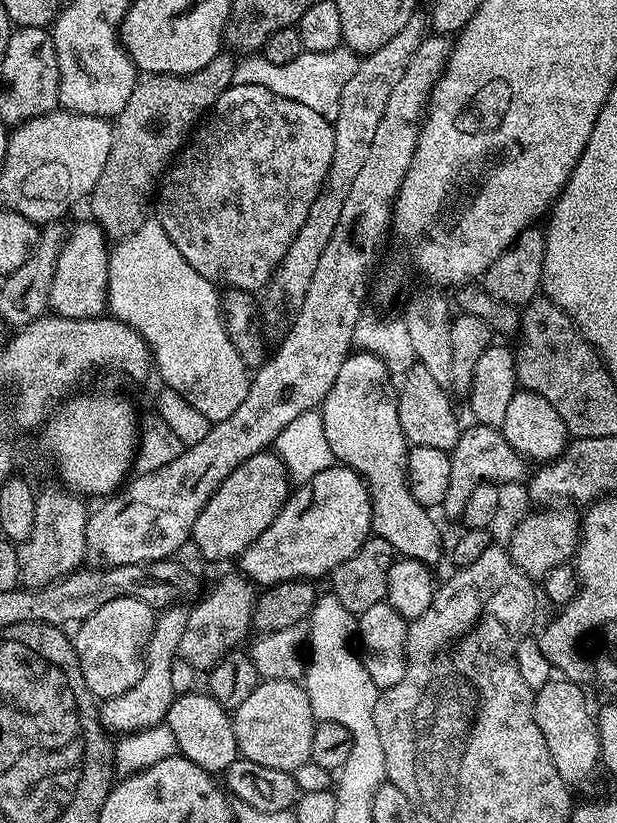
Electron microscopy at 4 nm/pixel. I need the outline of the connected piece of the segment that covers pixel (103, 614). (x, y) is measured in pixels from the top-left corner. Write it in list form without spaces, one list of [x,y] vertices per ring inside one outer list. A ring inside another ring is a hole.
[[[114,598],[114,602],[106,602],[106,606],[94,610],[90,618],[79,621],[74,643],[82,678],[86,678],[86,686],[93,696],[101,701],[112,700],[126,694],[142,678],[156,617],[154,609],[138,598]]]

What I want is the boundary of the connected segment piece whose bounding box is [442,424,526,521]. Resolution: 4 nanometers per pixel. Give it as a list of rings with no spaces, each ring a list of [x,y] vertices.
[[[485,424],[465,427],[450,453],[450,486],[446,486],[446,498],[442,511],[452,520],[459,521],[466,510],[466,498],[474,494],[480,484],[496,484],[511,474],[512,468],[525,467],[524,457],[519,456],[506,442],[499,428],[488,428]]]

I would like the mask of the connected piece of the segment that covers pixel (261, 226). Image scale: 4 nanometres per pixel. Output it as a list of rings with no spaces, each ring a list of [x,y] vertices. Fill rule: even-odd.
[[[233,83],[232,86],[228,87],[216,100],[216,104],[213,105],[207,113],[206,119],[195,129],[194,135],[186,144],[184,144],[182,151],[176,156],[174,163],[168,168],[159,183],[158,204],[160,200],[160,213],[158,213],[158,219],[162,226],[162,230],[166,230],[170,242],[174,242],[174,246],[178,246],[178,254],[182,254],[182,258],[186,258],[186,262],[190,262],[190,266],[194,266],[194,270],[198,270],[198,274],[202,274],[202,278],[213,281],[224,288],[240,288],[243,292],[250,292],[253,294],[259,293],[261,290],[266,289],[272,282],[272,276],[275,274],[276,268],[283,262],[283,258],[286,257],[288,247],[291,246],[295,236],[302,230],[303,223],[306,222],[307,215],[310,214],[311,206],[314,205],[315,199],[318,198],[321,188],[325,185],[328,171],[331,168],[331,159],[334,158],[334,152],[335,130],[333,128],[333,121],[329,119],[329,117],[318,114],[318,110],[310,110],[310,106],[302,106],[302,102],[294,102],[290,98],[282,98],[282,94],[274,94],[274,90],[266,90],[266,86]]]

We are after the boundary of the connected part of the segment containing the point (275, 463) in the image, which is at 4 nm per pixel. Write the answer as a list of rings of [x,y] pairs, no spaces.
[[[265,450],[246,458],[214,490],[210,502],[202,506],[198,522],[194,522],[191,543],[208,560],[232,560],[244,553],[246,546],[278,518],[290,495],[290,477],[275,451]]]

